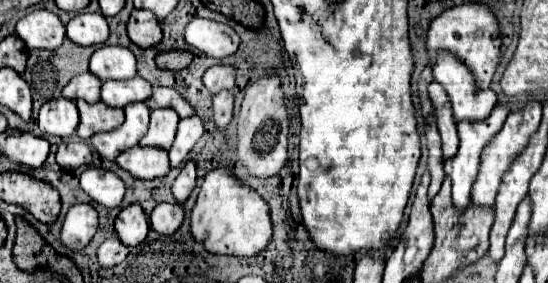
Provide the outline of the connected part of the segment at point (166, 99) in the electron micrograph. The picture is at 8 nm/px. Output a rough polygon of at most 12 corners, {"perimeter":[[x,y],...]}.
{"perimeter":[[155,88],[149,110],[171,108],[183,119],[195,114],[175,90]]}

